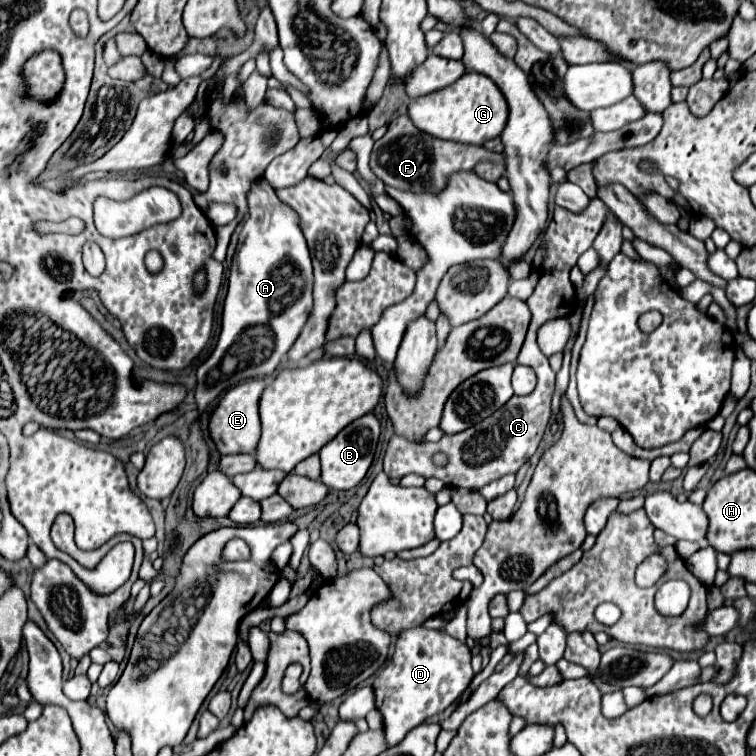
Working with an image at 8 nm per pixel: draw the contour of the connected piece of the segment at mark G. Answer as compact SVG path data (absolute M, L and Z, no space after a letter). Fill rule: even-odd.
M468 71L450 87L444 87L420 99L412 99L408 107L408 115L418 129L438 139L470 143L470 145L484 145L486 141L502 133L508 121L508 105L500 89L488 77Z

